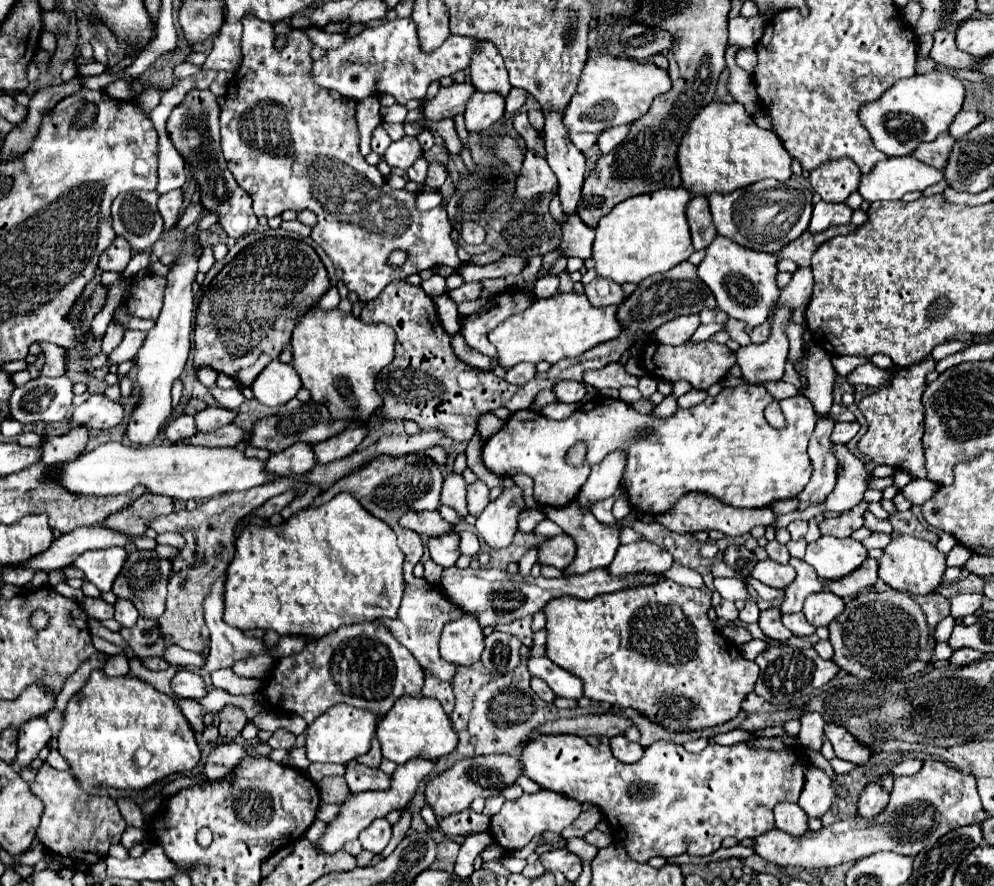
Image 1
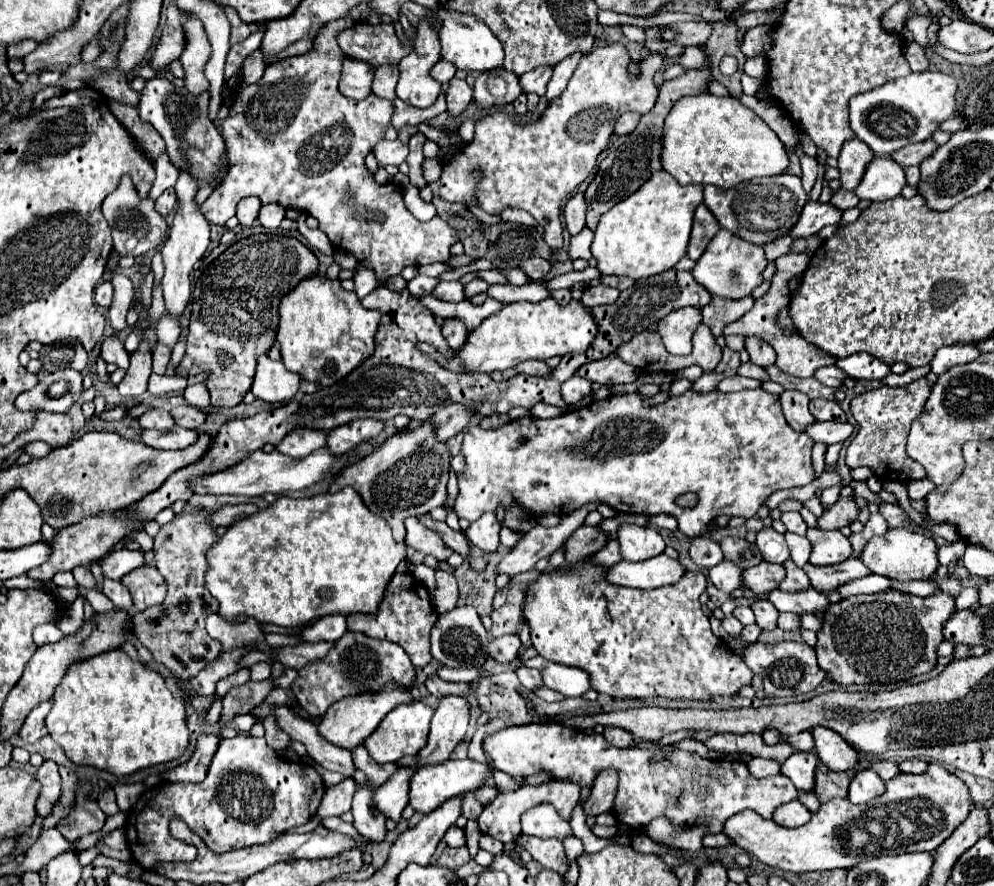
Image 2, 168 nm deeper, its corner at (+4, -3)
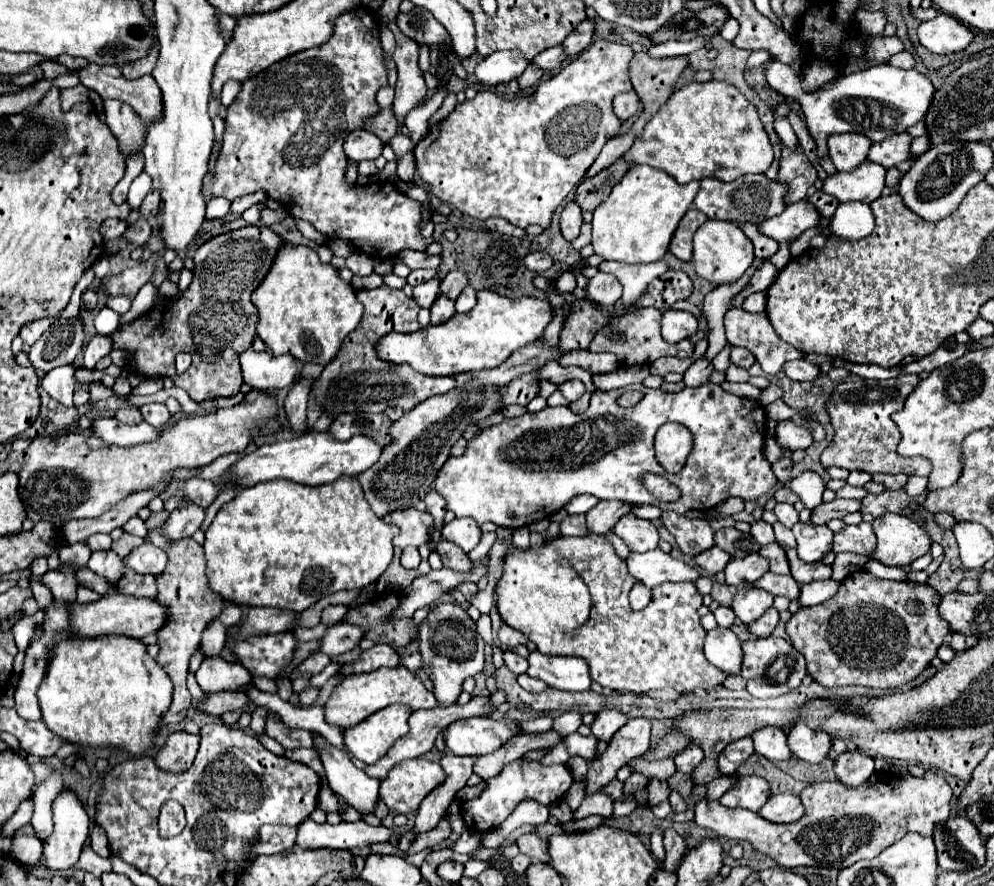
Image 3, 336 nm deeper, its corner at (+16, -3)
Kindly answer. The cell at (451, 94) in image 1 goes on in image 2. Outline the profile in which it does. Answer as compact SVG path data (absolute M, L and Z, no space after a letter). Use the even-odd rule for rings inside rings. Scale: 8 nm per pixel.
M440 93L440 97L436 99L436 103L432 107L426 107L426 109L416 109L412 107L410 103L402 101L402 99L396 99L394 101L394 117L392 117L392 127L396 131L400 131L402 127L406 125L420 125L420 123L426 123L426 121L432 121L434 117L438 117L440 113L446 111L446 95Z

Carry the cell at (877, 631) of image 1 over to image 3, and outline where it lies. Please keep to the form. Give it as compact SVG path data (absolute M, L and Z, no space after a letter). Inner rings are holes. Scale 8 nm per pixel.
M856 571L842 581L840 591L814 607L802 607L786 623L786 633L806 659L806 669L824 687L864 685L874 689L892 689L918 677L936 657L938 647L950 633L948 623L938 615L940 595L930 585L908 581L880 581L870 573Z

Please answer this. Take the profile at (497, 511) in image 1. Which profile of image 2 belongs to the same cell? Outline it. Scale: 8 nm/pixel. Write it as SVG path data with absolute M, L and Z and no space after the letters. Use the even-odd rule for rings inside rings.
M484 513L476 523L470 523L470 527L464 533L468 541L472 541L472 545L480 547L484 553L494 553L498 549L500 525L494 513Z

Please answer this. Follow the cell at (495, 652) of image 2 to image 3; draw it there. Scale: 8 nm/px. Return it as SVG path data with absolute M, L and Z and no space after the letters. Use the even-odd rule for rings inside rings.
M506 623L500 627L500 631L498 631L498 639L500 639L500 643L502 643L502 647L516 647L516 645L526 645L528 643L528 639L520 633L520 631L514 631L512 627L508 627Z

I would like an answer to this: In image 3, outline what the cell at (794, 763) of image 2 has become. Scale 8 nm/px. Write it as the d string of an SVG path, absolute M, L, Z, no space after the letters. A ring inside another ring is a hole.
M762 727L752 733L752 739L756 753L764 755L770 761L786 761L794 757L786 743L786 735L778 727Z

